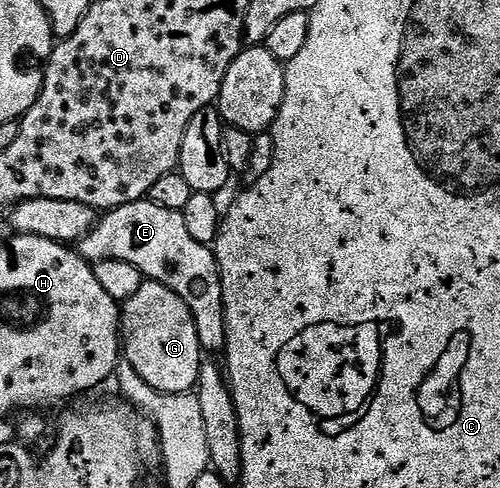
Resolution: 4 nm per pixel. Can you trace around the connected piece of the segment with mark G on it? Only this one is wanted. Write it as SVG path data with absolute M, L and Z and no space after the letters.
M149 279L133 298L122 301L121 352L149 386L165 394L191 392L205 359L189 306L169 286Z

